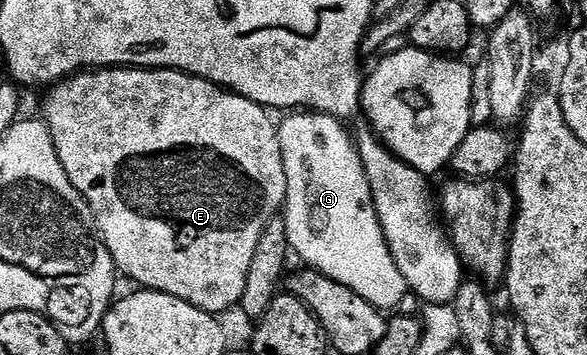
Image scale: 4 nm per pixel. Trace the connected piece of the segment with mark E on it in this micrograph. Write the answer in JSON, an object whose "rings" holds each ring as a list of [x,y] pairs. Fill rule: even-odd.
{"rings":[[[120,65],[118,67],[109,67],[106,69],[88,69],[78,75],[71,76],[70,79],[63,80],[62,83],[54,84],[46,92],[47,100],[43,103],[43,119],[47,122],[46,134],[49,136],[51,146],[53,148],[54,158],[59,160],[62,174],[69,177],[69,181],[77,189],[77,193],[83,195],[89,208],[90,218],[95,218],[93,222],[94,230],[103,241],[103,246],[107,247],[112,255],[112,261],[120,272],[123,271],[131,279],[136,279],[140,288],[149,291],[160,291],[166,295],[177,297],[181,301],[185,301],[189,305],[193,305],[202,311],[210,311],[212,313],[220,313],[219,311],[227,311],[231,306],[238,304],[242,300],[245,293],[245,277],[249,277],[249,265],[253,261],[253,253],[257,249],[257,241],[261,241],[261,233],[265,233],[265,225],[269,225],[271,219],[276,218],[284,210],[287,202],[287,178],[285,177],[285,165],[281,157],[281,145],[279,144],[279,132],[277,123],[270,119],[268,108],[261,106],[260,103],[249,101],[245,97],[236,95],[234,91],[229,91],[210,83],[207,79],[199,79],[195,75],[186,75],[183,71],[172,71],[170,69],[148,69],[145,67],[133,67],[130,65]]]}

